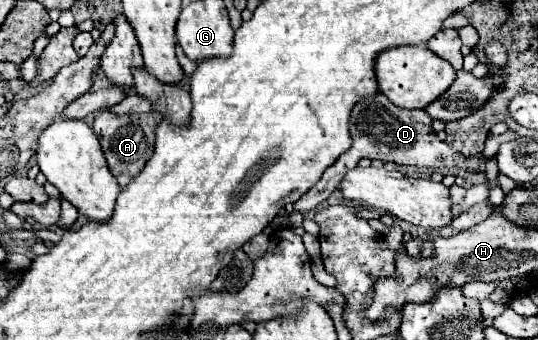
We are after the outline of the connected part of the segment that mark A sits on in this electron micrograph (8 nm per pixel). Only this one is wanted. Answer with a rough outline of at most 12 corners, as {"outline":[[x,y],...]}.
{"outline":[[159,112],[95,114],[109,170],[125,188],[155,150]]}

